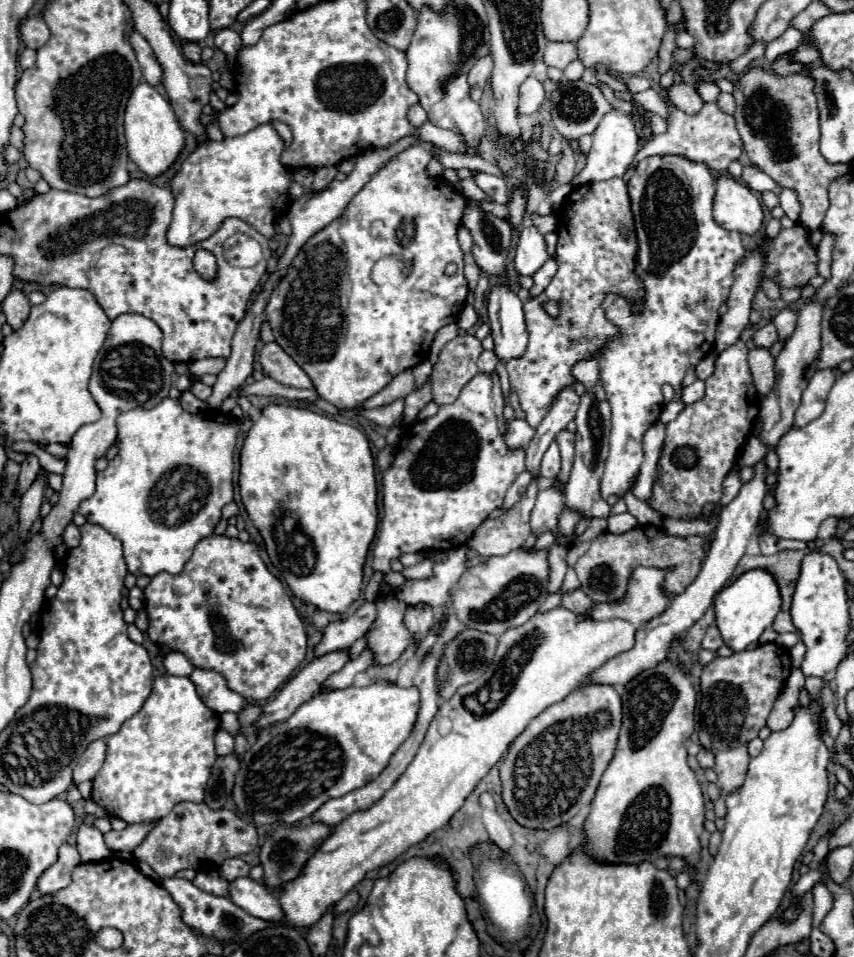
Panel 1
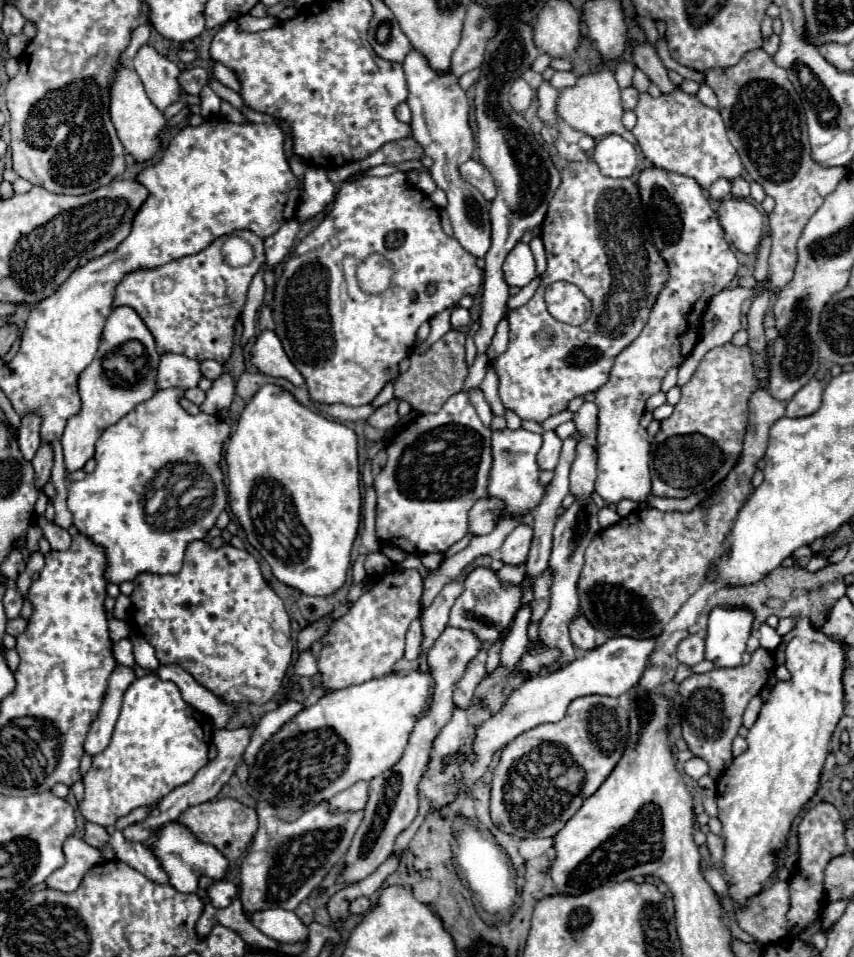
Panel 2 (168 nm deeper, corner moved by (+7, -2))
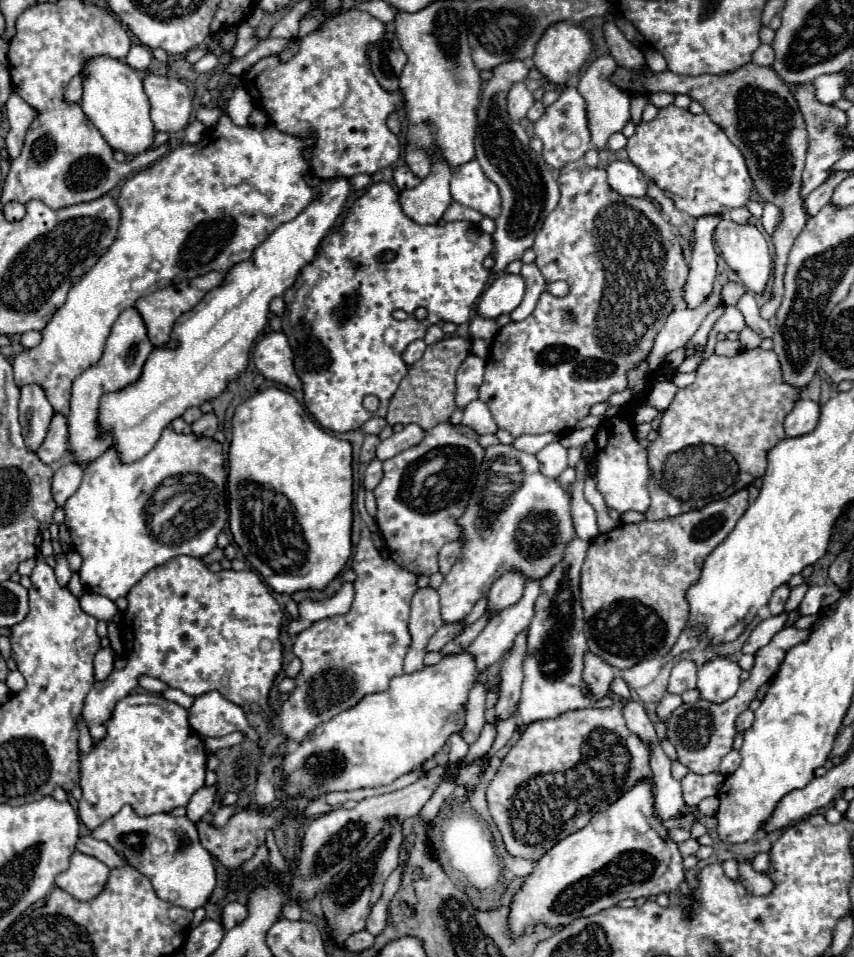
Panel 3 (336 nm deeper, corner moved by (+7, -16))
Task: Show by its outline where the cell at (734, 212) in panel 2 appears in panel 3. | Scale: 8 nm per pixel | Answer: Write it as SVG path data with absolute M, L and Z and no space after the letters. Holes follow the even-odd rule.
M722 218L720 224L716 226L714 240L716 240L716 244L718 244L720 252L722 252L722 258L738 274L742 284L750 292L762 294L766 284L768 284L768 278L772 274L772 254L770 254L770 248L768 248L768 242L766 242L764 234L756 226L752 226L752 224L740 226L740 224L732 222L730 218Z

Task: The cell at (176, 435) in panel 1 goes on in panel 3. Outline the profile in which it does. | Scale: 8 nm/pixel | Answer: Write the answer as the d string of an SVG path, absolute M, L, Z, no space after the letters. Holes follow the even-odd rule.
M166 428L160 436L160 440L156 442L156 446L140 460L132 462L132 464L120 464L118 454L114 450L104 452L100 458L96 458L94 462L90 462L84 468L84 476L82 476L82 484L80 488L66 500L64 504L64 524L70 530L70 538L74 544L74 550L82 556L82 568L80 568L80 582L84 586L86 592L92 594L100 594L100 596L108 596L110 600L118 600L120 596L126 596L128 590L138 584L142 580L142 576L146 572L150 572L152 568L168 562L172 556L194 556L194 558L204 558L208 552L212 552L212 548L216 546L216 536L220 534L220 530L225 527L228 522L228 508L226 508L226 496L224 496L224 484L227 480L227 471L225 469L224 452L222 452L222 444L210 440L210 438L196 438L192 434L184 436L184 434L176 434L172 432L172 428Z

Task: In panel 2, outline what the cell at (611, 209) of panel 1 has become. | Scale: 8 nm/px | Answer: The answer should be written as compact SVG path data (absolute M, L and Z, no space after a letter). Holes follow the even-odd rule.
M592 160L568 162L568 166L564 168L562 184L548 206L546 220L542 222L542 242L548 256L548 268L542 274L542 282L536 294L524 306L510 310L510 342L506 352L492 364L500 378L502 404L514 410L522 420L536 420L538 424L542 424L552 414L562 412L572 398L600 388L608 380L614 356L620 354L628 344L632 344L632 340L642 332L648 320L648 312L656 302L656 294L668 278L668 268L656 254L650 234L638 220L638 202L640 196L632 178L602 176L596 162ZM558 280L576 284L592 300L592 316L584 324L564 324L548 314L544 288L548 286L548 282Z

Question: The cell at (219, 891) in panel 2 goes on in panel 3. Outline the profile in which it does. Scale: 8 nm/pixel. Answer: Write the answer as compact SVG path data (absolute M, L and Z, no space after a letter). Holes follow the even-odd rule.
M230 902L230 904L226 904L224 914L222 914L222 926L226 930L230 930L230 928L238 926L246 916L248 916L248 908L246 906L242 906L240 902Z

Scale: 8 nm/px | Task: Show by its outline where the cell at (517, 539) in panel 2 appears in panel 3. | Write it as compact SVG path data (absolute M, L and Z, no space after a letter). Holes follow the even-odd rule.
M508 572L508 576L502 576L490 588L486 612L490 616L496 616L504 608L514 606L522 598L522 592L524 592L524 578L518 572Z

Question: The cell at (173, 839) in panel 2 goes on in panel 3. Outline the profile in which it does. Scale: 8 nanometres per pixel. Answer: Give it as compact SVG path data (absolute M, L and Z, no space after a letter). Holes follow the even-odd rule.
M124 806L118 814L104 820L92 836L96 840L108 842L122 860L136 868L140 874L150 878L156 894L170 904L182 906L186 910L202 908L214 886L216 886L216 872L212 864L210 852L200 844L196 824L186 816L172 816L172 814L152 814L152 816L138 816L132 806Z

